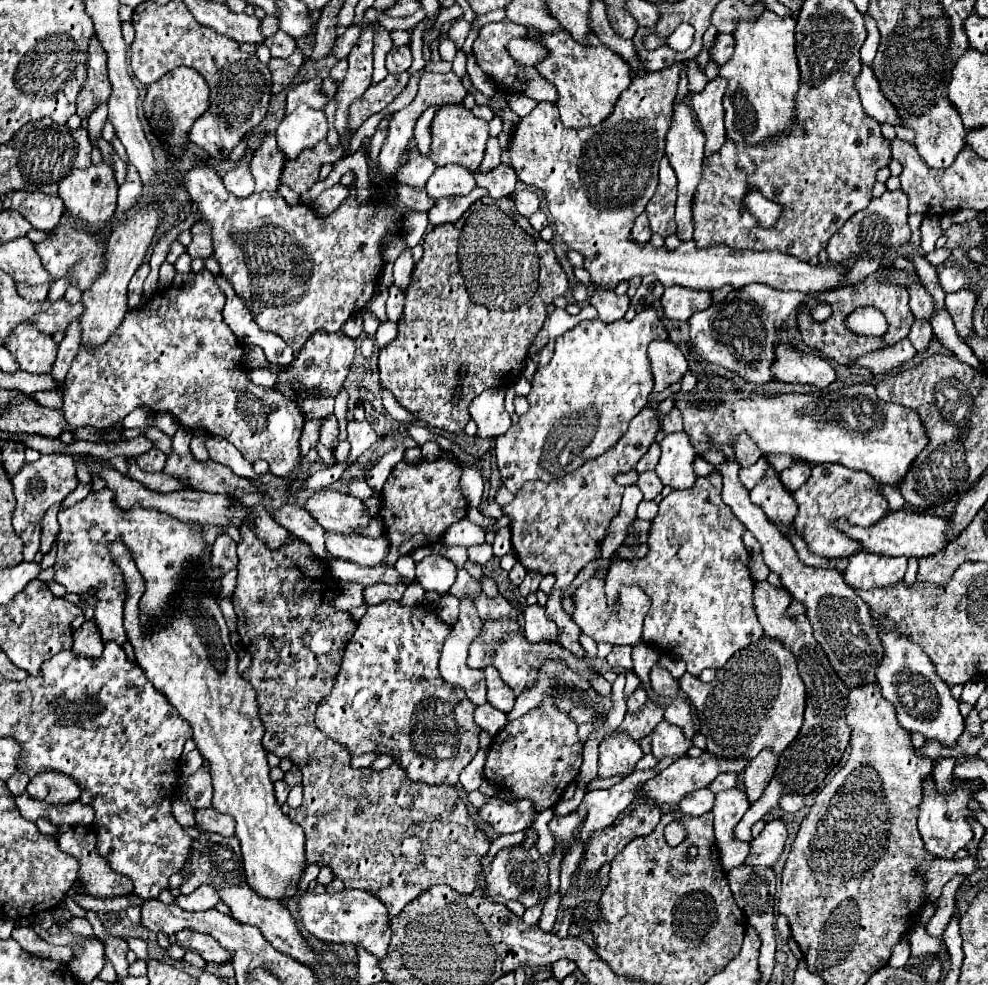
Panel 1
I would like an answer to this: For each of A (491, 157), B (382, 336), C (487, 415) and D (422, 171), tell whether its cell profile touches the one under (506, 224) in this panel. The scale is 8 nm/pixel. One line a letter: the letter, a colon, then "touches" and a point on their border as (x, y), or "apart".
A: apart
B: touches (394, 339)
C: touches (480, 394)
D: apart

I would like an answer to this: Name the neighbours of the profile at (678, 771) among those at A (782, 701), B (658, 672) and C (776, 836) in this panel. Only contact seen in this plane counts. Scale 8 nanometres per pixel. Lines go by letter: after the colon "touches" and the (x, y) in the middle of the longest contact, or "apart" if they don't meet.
A: touches (727, 757)
B: apart
C: apart

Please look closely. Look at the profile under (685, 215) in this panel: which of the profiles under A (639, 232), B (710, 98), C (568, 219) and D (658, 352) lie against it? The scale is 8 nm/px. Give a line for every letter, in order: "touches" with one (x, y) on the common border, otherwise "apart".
A: apart
B: touches (704, 141)
C: touches (668, 128)
D: apart

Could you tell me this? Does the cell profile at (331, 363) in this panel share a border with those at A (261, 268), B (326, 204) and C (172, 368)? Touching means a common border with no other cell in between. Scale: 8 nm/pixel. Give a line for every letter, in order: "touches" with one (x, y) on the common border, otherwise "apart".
A: touches (314, 333)
B: apart
C: touches (285, 394)

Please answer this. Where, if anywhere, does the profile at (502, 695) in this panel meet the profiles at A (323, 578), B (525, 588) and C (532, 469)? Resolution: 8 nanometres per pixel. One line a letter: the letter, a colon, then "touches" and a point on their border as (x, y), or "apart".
A: apart
B: apart
C: apart

